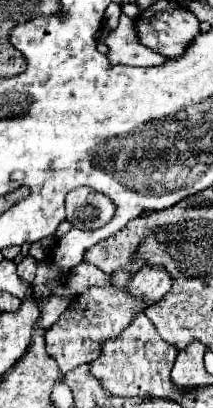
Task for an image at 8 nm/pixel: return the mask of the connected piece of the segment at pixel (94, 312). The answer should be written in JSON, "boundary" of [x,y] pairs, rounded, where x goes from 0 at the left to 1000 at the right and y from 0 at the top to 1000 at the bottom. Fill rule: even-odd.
{"boundary":[[[526,694],[432,699],[385,723],[347,728],[282,782],[216,811],[216,865],[272,890],[282,909],[310,919],[385,890],[432,890],[479,860],[479,841],[516,826],[554,826],[648,772],[685,767],[704,748],[667,752],[648,733],[610,733],[601,708],[563,708]]]}

